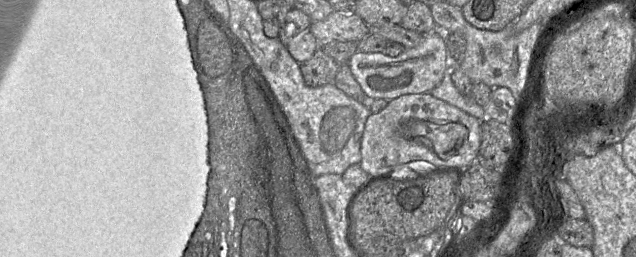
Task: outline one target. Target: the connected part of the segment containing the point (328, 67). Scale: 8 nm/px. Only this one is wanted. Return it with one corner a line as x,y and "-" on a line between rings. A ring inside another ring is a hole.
320,47
306,61
300,63
300,69
307,85
312,87
334,83
340,65

